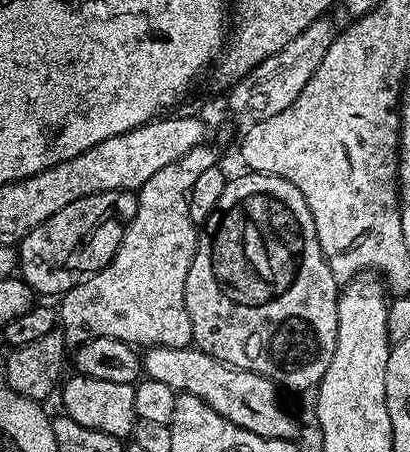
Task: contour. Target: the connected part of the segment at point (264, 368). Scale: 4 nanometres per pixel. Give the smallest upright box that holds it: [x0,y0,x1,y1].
[185,172,339,390]

